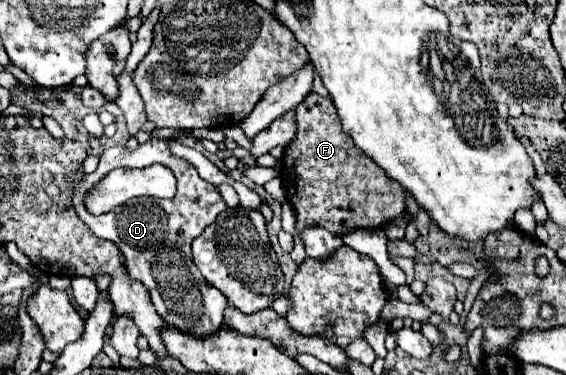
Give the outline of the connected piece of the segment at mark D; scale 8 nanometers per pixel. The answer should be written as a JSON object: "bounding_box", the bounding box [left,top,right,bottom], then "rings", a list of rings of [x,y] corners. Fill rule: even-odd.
{"bounding_box":[74,139,228,337],"rings":[[[150,139],[148,143],[140,145],[136,151],[128,151],[124,147],[106,149],[100,155],[98,169],[90,175],[84,175],[80,185],[76,185],[74,193],[74,209],[78,217],[94,231],[94,235],[112,241],[126,259],[128,275],[134,281],[140,281],[152,297],[152,303],[158,315],[174,329],[194,337],[210,337],[216,335],[222,327],[222,315],[228,307],[226,297],[204,277],[200,277],[194,261],[190,243],[226,209],[220,193],[212,183],[206,183],[198,171],[184,159],[174,157],[168,151],[164,139]],[[123,163],[123,164],[120,164]],[[154,163],[162,163],[172,169],[178,179],[178,191],[172,199],[150,199],[138,197],[132,199],[104,215],[92,215],[86,211],[84,197],[90,189],[94,188],[108,171],[116,168],[143,168]]]}

